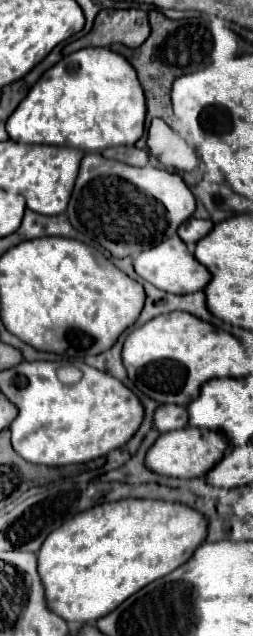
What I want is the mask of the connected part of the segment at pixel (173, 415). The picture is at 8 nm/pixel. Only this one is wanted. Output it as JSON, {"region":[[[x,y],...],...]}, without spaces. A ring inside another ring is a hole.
{"region":[[[158,406],[154,412],[154,428],[164,434],[170,430],[180,430],[188,422],[184,406]]]}

